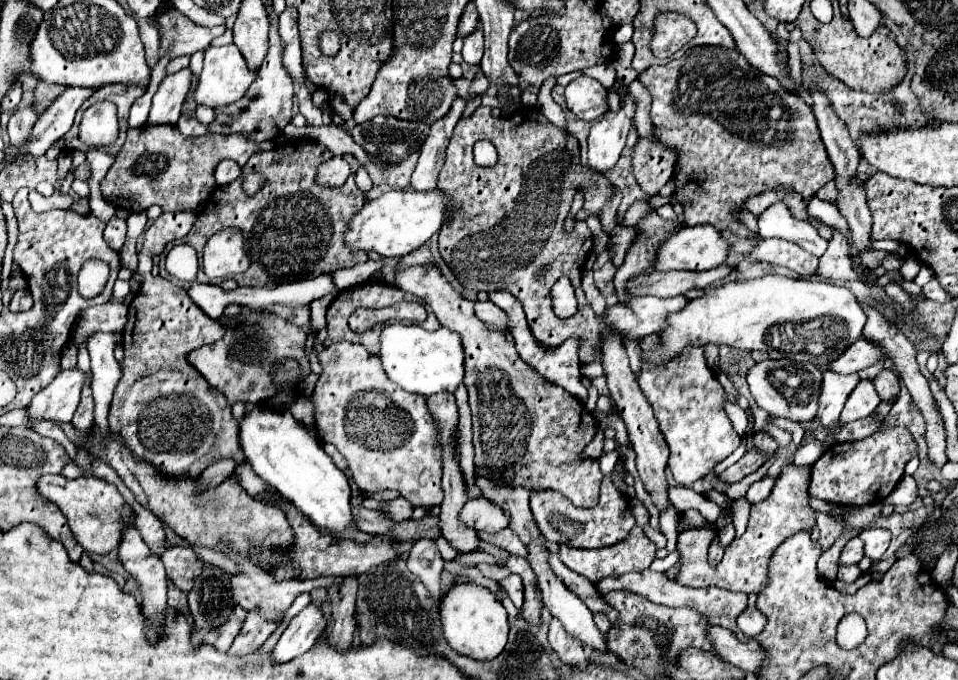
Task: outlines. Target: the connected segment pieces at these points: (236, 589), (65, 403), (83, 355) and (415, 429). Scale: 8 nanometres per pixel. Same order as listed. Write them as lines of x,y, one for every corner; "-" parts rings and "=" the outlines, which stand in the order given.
237,557
235,561
237,565
243,567
243,573
237,575
237,577
231,577
231,585
233,585
233,599
247,611
253,611
253,609
259,609
261,615
267,619
267,621
281,621
287,613
287,609
291,607
291,603
295,601
295,597
303,592
310,592
318,587
329,588
332,585
342,582
342,577
319,577
319,579
285,579
285,581
277,581
271,573
265,573
263,569
257,569
253,563
=
79,369
61,371
57,379
39,391
27,407
27,417
31,423
37,421
55,421
69,423
77,405
83,383
89,381
=
85,343
78,347
77,367
79,367
79,369
81,369
81,371
87,375
91,373
90,356
89,353
87,353
=
349,341
333,343
319,353
319,361
323,365
323,375
311,395
315,401
317,435
325,443
333,443
347,459
359,489
372,493
387,489
399,491
415,507
440,505
443,500
441,447
437,443
437,423
427,409
427,397
405,393
391,383
385,377
379,357
365,351
361,345

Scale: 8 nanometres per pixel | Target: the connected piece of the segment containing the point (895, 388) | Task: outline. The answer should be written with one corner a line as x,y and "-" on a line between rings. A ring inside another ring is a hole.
891,369
881,371
881,375
873,379
873,385
883,401
895,401
899,397
899,377

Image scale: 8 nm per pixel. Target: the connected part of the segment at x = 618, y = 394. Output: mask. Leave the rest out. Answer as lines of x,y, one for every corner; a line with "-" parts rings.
605,335
603,337
601,363
603,363
603,369
605,369
605,377
607,377
611,399
613,399
617,411
621,413
621,417
623,417
623,421
627,425
633,449
637,453
637,469
639,469
641,481
645,485
645,491
651,495
653,505
661,513
661,511
671,507
671,501
669,501
669,481
665,477
665,467
667,467
667,459
669,459
669,447
667,447
661,431
659,431
657,419
655,419
647,399
643,397
643,393
641,393
641,389
637,385
637,377
629,369
629,359
627,359
625,347
621,345
621,337
617,337
617,335

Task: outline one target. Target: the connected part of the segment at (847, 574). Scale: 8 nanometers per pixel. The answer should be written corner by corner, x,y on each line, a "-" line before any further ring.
857,565
839,567
839,573
837,573
837,577
839,577
841,581
845,581
845,583
855,583
855,581
859,579
859,575
861,575
861,569
859,569

